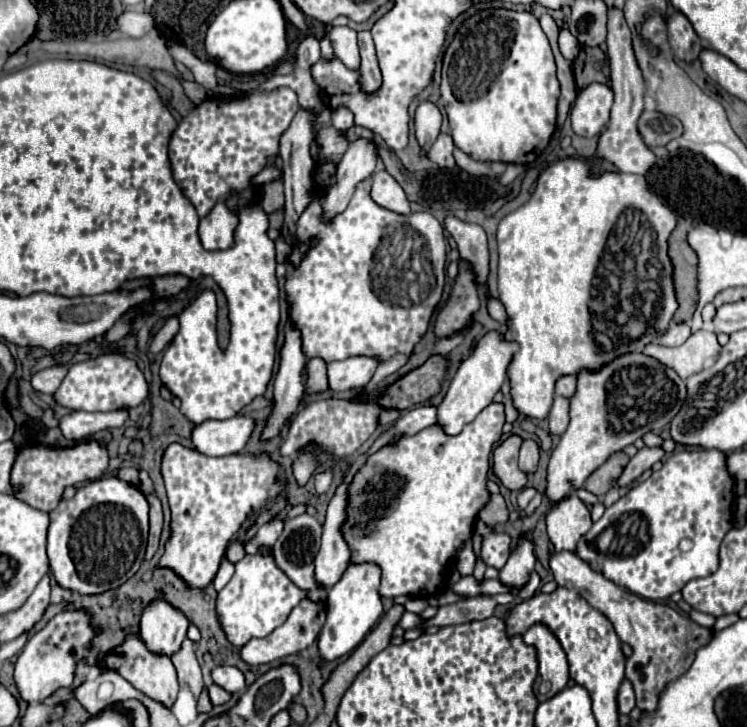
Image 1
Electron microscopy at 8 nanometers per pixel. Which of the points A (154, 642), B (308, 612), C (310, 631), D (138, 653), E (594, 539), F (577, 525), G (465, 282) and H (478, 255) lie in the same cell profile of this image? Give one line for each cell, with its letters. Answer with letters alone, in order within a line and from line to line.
A
B C
D
E
F
G
H

